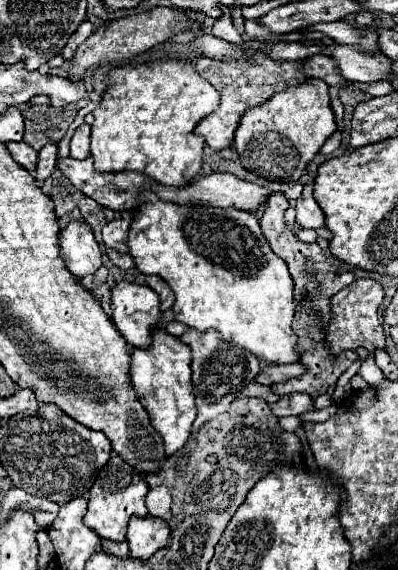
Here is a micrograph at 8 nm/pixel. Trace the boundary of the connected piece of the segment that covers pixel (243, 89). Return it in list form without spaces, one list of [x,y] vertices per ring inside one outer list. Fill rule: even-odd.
[[[256,55],[248,59],[230,59],[230,61],[214,61],[210,57],[198,57],[196,71],[206,81],[210,81],[212,87],[222,97],[220,107],[212,115],[208,115],[202,123],[198,123],[194,129],[194,133],[202,135],[206,139],[206,145],[214,151],[222,151],[232,145],[234,131],[240,125],[240,117],[242,113],[246,113],[246,109],[266,103],[268,97],[280,93],[286,87],[294,87],[308,81],[304,73],[304,61],[276,61],[266,55]]]

